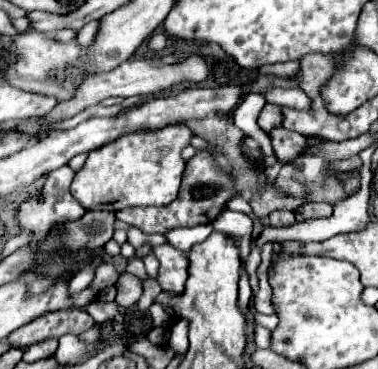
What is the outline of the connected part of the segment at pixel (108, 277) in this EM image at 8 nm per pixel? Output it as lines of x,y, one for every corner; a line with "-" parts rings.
104,262
104,264
100,264
100,266
96,268
96,276
94,276
94,280
92,280
90,286
98,288
98,290
102,290
102,288
106,288
106,286
114,286
114,284
118,282
118,276
120,276
120,274
116,272
114,264
112,264
112,262

